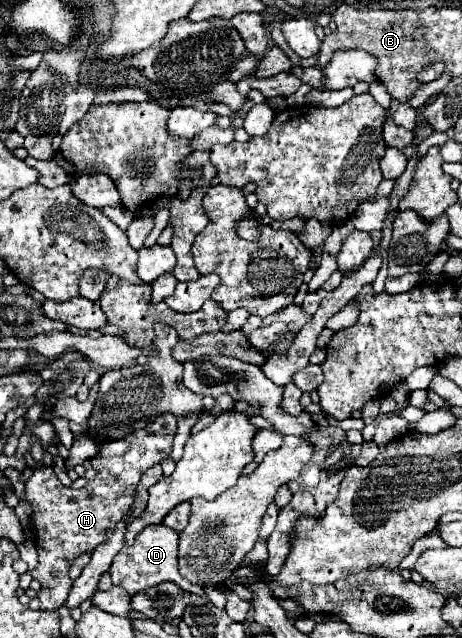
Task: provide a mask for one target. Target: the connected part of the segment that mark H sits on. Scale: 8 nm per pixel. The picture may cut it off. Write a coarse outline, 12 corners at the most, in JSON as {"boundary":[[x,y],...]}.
{"boundary":[[175,416],[107,442],[85,488],[49,468],[25,482],[39,610],[69,566],[125,518],[141,474],[171,454]]}

